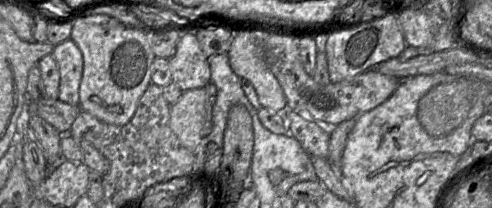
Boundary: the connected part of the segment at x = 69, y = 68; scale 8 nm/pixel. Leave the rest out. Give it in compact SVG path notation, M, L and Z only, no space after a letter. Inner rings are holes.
M70 38L54 46L51 53L56 60L60 85L58 100L70 105L79 105L79 88L83 72L83 55Z

